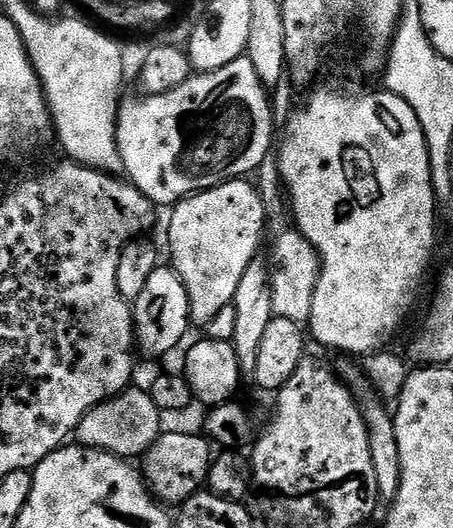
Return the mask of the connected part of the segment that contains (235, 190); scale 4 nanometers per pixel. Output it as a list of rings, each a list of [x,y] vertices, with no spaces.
[[[251,181],[223,182],[201,194],[191,194],[171,207],[172,219],[168,222],[170,265],[188,293],[193,327],[207,328],[221,308],[232,305],[246,268],[250,268],[259,255],[256,253],[264,238],[264,202],[248,182]]]

